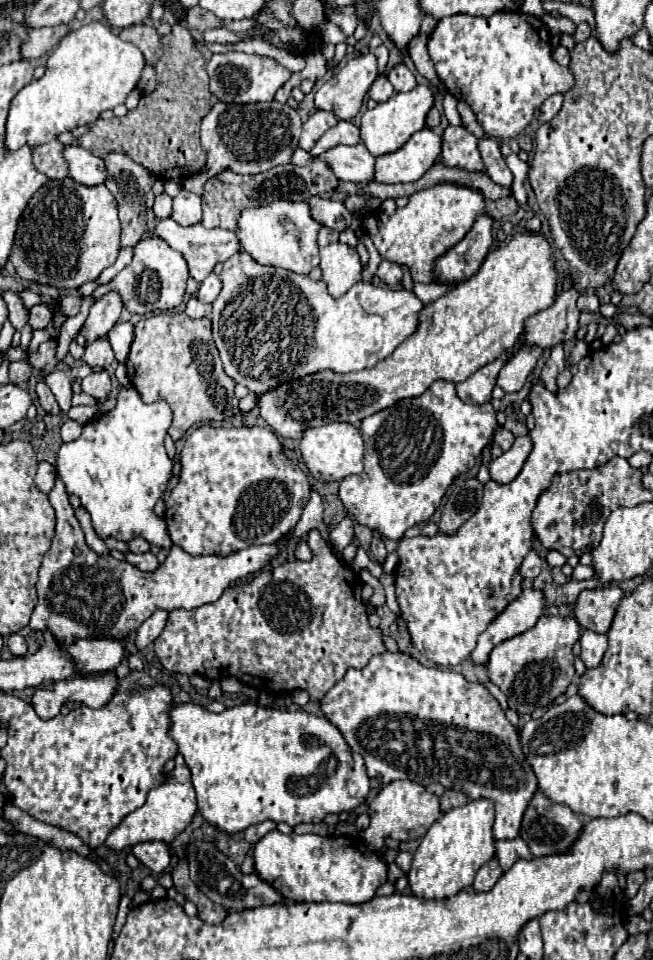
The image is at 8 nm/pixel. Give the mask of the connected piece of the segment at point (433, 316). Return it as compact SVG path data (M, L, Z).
M524 231L504 243L506 245L498 245L486 255L474 277L426 305L420 311L416 333L402 341L396 351L374 369L346 375L320 371L292 383L288 381L258 397L260 415L274 433L300 441L302 433L310 427L332 421L356 425L364 417L392 407L400 399L418 397L436 379L454 383L466 381L516 343L530 315L548 309L556 301L558 269L550 241L540 231Z

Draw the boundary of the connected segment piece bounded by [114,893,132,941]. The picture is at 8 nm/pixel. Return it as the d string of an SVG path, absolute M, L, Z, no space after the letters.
M124 893L122 895L122 899L120 899L120 909L118 909L118 919L116 919L116 927L114 927L114 941L116 941L116 937L118 937L118 933L120 933L120 929L122 929L122 925L124 925L124 921L126 921L126 915L128 915L128 911L132 909L132 899Z

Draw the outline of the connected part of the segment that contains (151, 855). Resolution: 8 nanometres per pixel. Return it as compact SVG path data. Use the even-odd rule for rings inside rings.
M144 841L144 843L136 843L132 845L132 855L144 865L148 867L154 875L160 875L162 871L166 871L166 867L170 865L170 853L168 847L162 841Z

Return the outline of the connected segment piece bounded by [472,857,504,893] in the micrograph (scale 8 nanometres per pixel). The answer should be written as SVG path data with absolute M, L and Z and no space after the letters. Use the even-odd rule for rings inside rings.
M496 857L492 859L492 861L488 861L478 873L476 873L476 879L474 879L474 891L480 891L480 893L486 893L486 891L490 891L494 885L496 885L496 881L502 877L502 869L500 869L500 865L498 865L498 861L496 861Z

